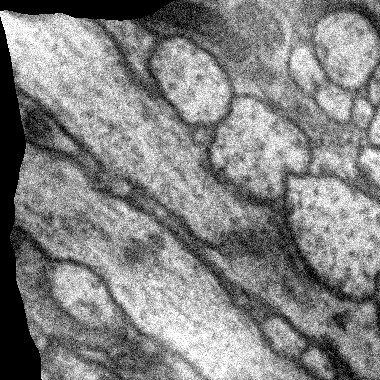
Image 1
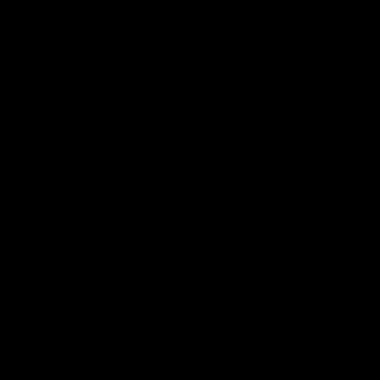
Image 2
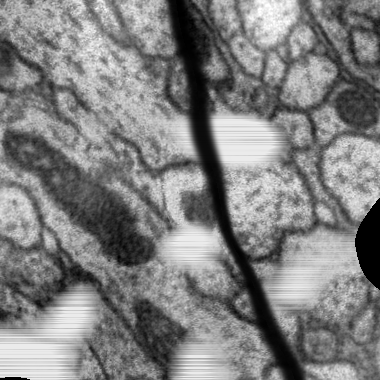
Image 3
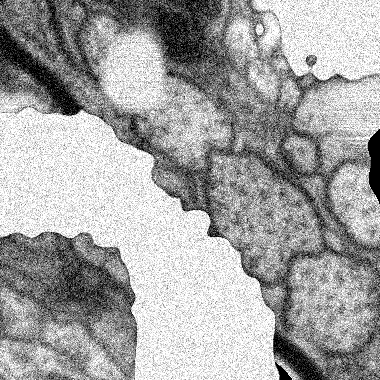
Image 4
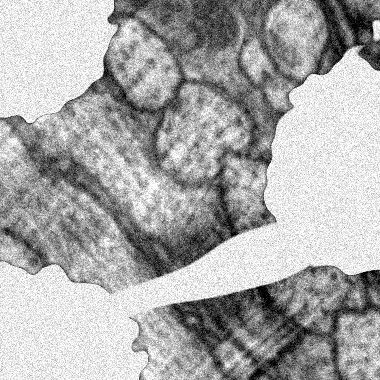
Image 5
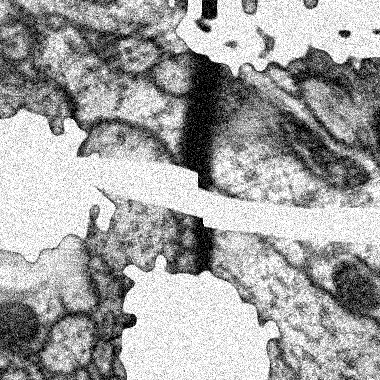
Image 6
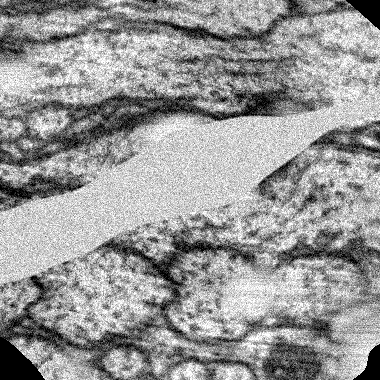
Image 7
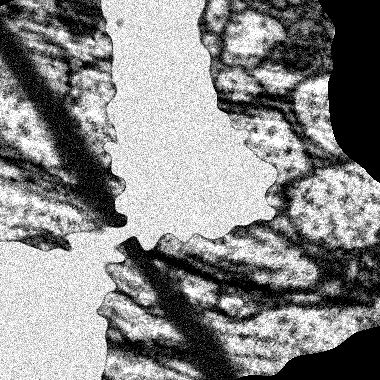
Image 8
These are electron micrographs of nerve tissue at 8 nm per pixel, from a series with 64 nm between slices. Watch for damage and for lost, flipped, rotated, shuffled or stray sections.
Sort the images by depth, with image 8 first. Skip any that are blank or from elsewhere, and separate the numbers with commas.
8, 7, 5, 1, 4, 3, 6

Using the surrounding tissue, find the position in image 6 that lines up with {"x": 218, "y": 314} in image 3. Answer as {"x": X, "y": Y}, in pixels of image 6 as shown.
{"x": 170, "y": 39}

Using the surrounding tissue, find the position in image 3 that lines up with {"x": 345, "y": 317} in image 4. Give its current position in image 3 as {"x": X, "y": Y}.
{"x": 339, "y": 289}

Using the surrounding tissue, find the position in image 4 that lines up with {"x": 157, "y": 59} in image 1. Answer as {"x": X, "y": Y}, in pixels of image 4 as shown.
{"x": 84, "y": 31}

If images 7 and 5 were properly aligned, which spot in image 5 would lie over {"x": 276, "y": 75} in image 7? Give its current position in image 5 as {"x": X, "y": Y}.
{"x": 28, "y": 190}

